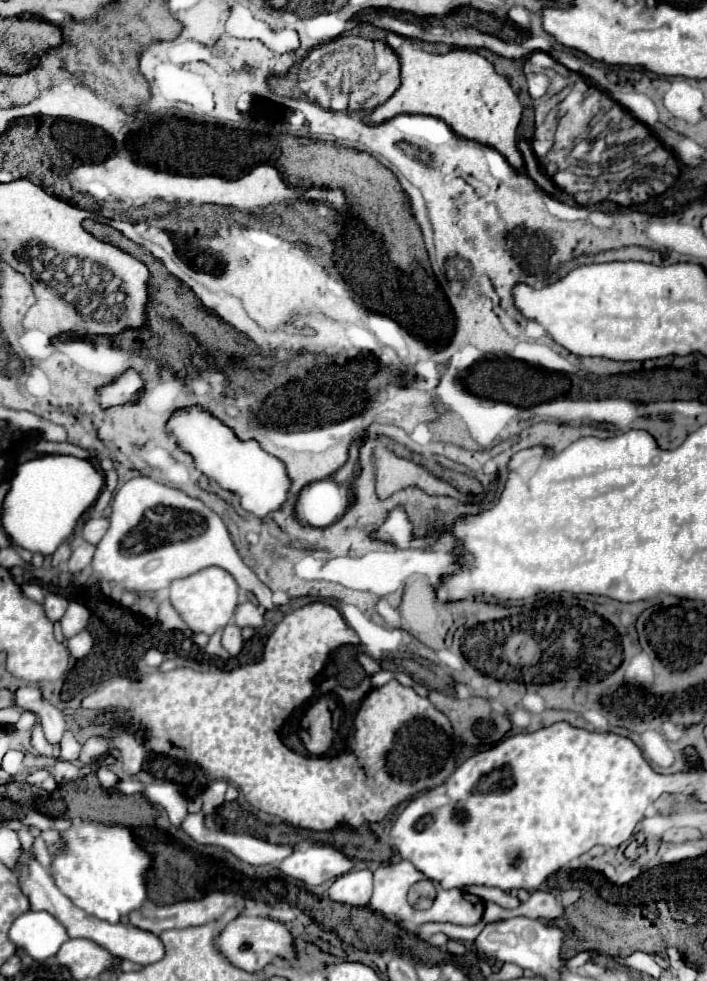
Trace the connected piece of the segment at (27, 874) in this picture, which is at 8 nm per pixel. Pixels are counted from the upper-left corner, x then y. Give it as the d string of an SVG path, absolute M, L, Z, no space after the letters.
M23 854L23 870L19 874L19 884L21 890L29 896L31 902L31 910L45 910L49 914L53 914L67 930L69 938L89 938L93 942L97 942L99 946L107 948L111 954L137 962L137 964L153 964L157 960L161 960L161 956L165 956L165 944L161 944L161 938L153 932L141 932L141 928L135 928L131 924L109 924L103 920L97 920L89 914L85 914L83 910L79 910L61 890L57 890L57 884L53 884L53 878L49 876L49 870L43 868L37 860L29 858L29 854Z

